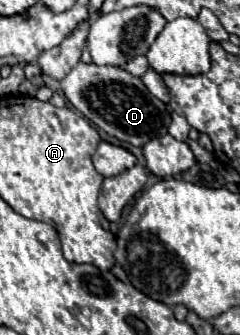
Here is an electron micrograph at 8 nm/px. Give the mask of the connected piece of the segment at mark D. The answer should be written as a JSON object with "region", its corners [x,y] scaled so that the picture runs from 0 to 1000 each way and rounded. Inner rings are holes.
{"region":[[[321,188],[263,236],[254,272],[279,301],[338,331],[379,367],[396,367],[438,397],[529,421],[546,433],[596,439],[646,409],[679,409],[713,367],[713,343],[679,301],[638,290],[579,230],[554,230],[513,200],[413,200],[396,188]]]}

